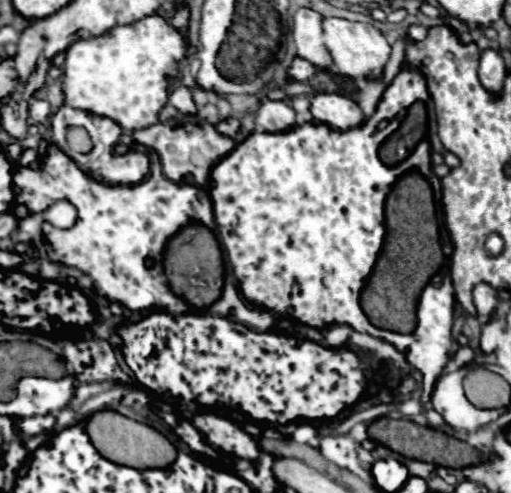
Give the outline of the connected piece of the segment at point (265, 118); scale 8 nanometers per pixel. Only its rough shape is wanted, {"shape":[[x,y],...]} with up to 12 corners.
{"shape":[[266,100],[256,112],[255,132],[296,126],[288,102]]}

